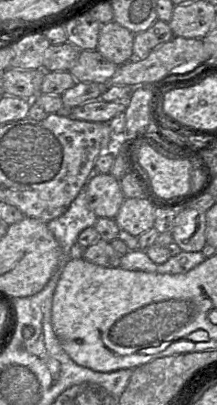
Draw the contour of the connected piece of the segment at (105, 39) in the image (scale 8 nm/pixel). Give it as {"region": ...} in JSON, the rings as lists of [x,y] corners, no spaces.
{"region":[[[114,21],[104,24],[100,29],[97,51],[109,61],[123,65],[135,59],[134,36],[135,34]]]}

